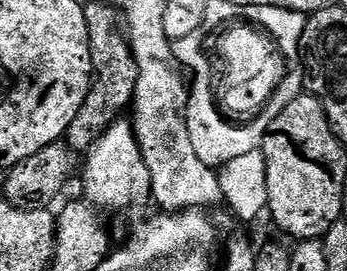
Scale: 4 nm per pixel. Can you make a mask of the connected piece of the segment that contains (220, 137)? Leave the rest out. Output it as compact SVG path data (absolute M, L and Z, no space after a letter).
M191 33L183 39L173 40L173 44L174 55L179 64L187 72L194 71L194 79L192 75L192 82L188 87L190 104L186 110L186 120L188 121L188 134L192 136L192 146L196 149L196 157L200 157L204 165L220 169L228 161L233 161L235 157L259 150L262 146L262 138L270 128L270 121L277 117L279 110L274 107L267 112L269 122L259 121L254 123L254 127L246 127L246 131L230 131L226 123L218 123L218 115L214 115L214 105L210 104L210 96L206 95L206 63L202 63L202 51L198 51L198 34Z

